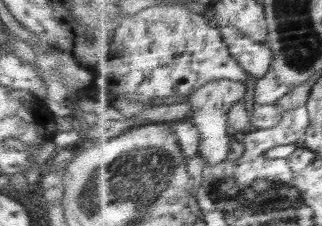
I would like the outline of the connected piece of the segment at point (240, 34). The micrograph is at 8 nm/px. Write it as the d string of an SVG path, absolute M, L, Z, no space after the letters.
M222 27L221 32L224 43L250 74L258 79L266 76L269 64L276 59L274 50L268 44L255 42L238 27Z

